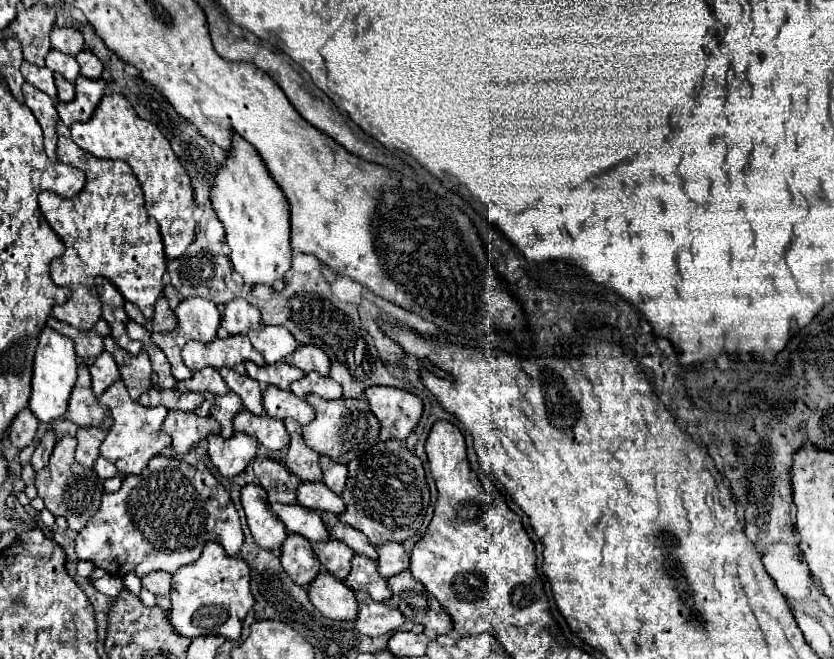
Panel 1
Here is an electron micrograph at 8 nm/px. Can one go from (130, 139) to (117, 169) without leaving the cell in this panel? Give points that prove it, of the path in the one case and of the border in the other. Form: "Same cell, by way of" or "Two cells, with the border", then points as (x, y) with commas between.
Two cells, with the border (83, 150), (101, 159), (124, 160), (124, 162), (127, 162), (134, 171), (138, 182), (140, 182), (145, 198)

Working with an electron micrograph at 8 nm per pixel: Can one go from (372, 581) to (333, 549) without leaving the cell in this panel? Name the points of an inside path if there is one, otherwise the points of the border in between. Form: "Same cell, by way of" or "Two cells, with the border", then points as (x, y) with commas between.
Two cells, with the border (344, 581), (346, 579), (346, 576), (348, 576), (349, 574), (351, 568), (351, 561), (355, 553)

